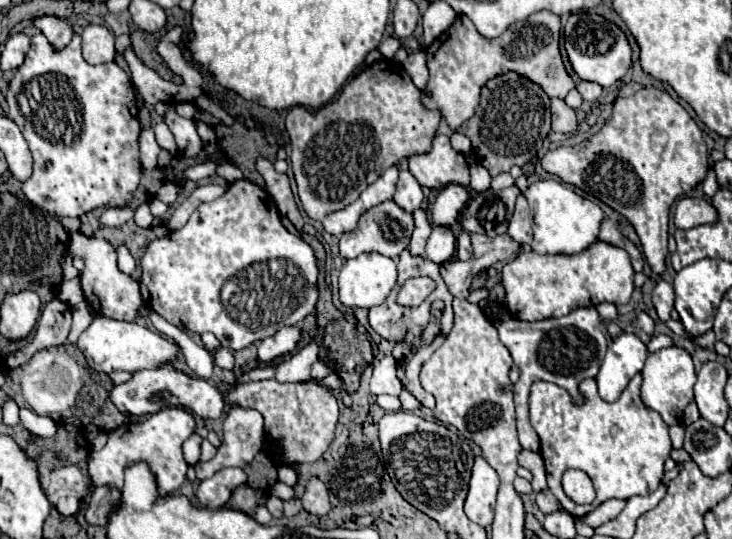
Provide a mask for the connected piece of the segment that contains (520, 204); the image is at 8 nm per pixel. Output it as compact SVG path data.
M522 175L520 179L516 179L516 185L520 189L520 195L516 199L516 211L510 219L510 225L508 225L508 235L518 241L520 245L524 243L530 243L532 241L532 213L530 213L530 207L526 203L526 197L522 195L522 191L526 189L526 177Z

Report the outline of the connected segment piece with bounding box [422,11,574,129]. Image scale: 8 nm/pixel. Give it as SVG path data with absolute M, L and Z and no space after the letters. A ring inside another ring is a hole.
M540 11L540 13L532 13L532 17L528 17L522 23L514 23L512 27L508 27L500 37L494 39L486 39L478 33L478 29L474 27L474 23L466 17L466 15L458 15L456 21L450 25L448 31L444 31L430 47L428 47L428 69L430 69L430 79L426 85L426 91L430 95L424 95L424 105L428 109L440 109L442 115L446 117L448 125L452 129L458 129L464 121L468 121L472 117L472 113L476 113L476 105L480 103L480 89L486 85L488 79L500 75L500 73L520 73L522 77L528 77L532 83L540 85L544 89L544 93L548 97L558 97L564 99L566 93L570 89L574 89L574 81L570 79L570 75L564 69L562 57L560 57L560 49L558 49L558 37L560 37L560 17L550 13L550 11Z

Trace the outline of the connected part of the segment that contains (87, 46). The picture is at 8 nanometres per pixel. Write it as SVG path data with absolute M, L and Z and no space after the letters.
M88 25L82 33L82 55L90 65L114 61L114 35L102 25Z

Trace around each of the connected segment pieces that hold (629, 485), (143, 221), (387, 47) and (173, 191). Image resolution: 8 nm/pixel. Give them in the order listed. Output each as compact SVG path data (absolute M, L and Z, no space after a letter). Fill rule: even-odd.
M642 375L632 377L622 397L614 403L600 399L596 381L584 379L580 383L580 393L584 397L582 405L572 403L566 389L536 381L530 391L530 421L540 437L540 455L546 465L548 487L558 497L564 511L574 517L588 515L594 507L608 499L630 499L634 495L648 495L658 489L664 475L664 461L672 451L668 425L662 421L660 413L648 409L640 399ZM566 469L582 469L590 475L596 487L596 499L592 505L576 505L562 491L562 473Z
M144 203L144 205L140 205L138 209L136 209L136 213L134 213L134 221L136 221L136 225L138 227L150 227L152 225L152 213L150 213L150 209L148 209L148 205Z
M388 37L388 39L384 39L384 41L380 43L378 51L380 51L384 57L392 59L392 57L394 57L394 53L396 53L400 47L402 47L402 45L400 45L400 41L398 41L396 37Z
M164 183L156 193L156 197L166 205L172 205L176 201L176 195L178 195L178 187L174 183Z

